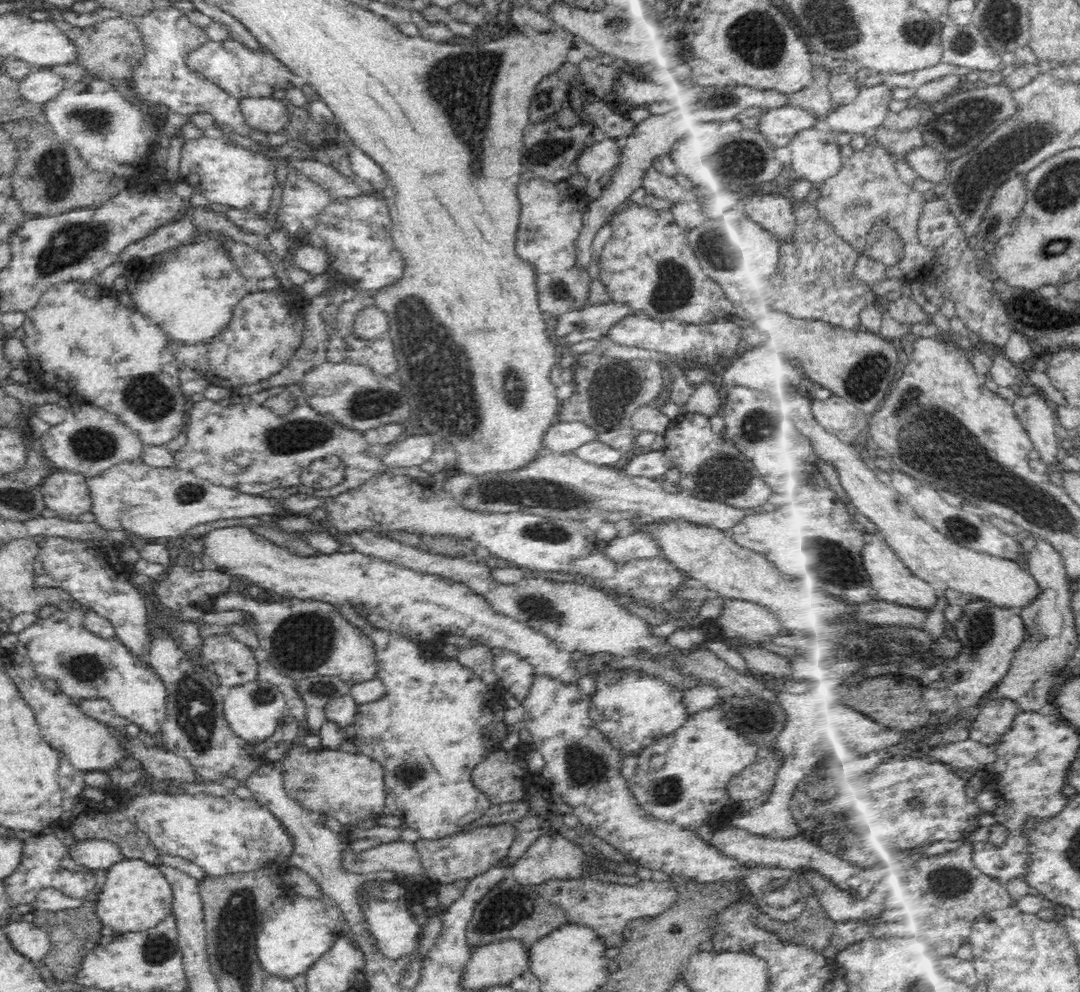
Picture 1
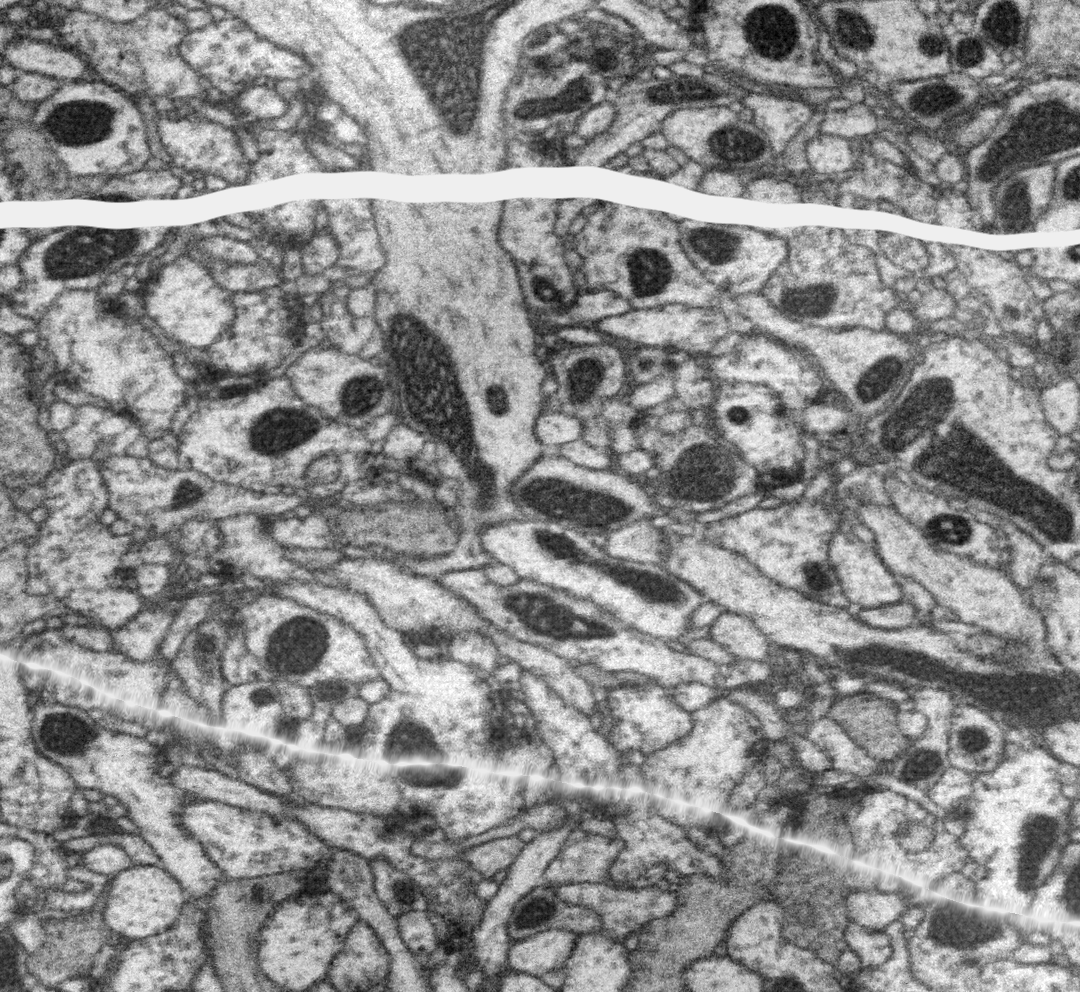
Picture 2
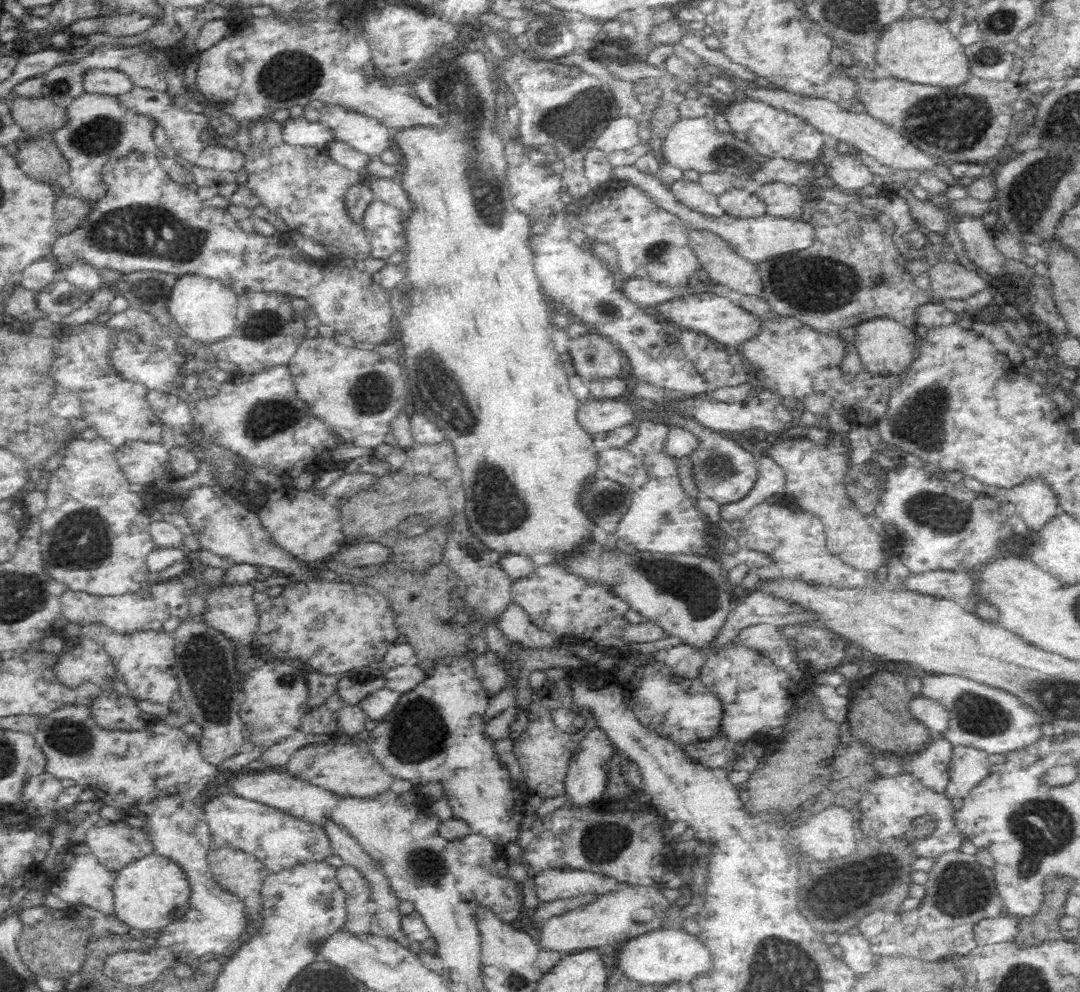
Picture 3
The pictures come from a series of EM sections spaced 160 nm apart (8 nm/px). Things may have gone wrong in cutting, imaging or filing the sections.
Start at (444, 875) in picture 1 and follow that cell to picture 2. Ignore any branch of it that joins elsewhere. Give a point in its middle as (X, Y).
(490, 858)

